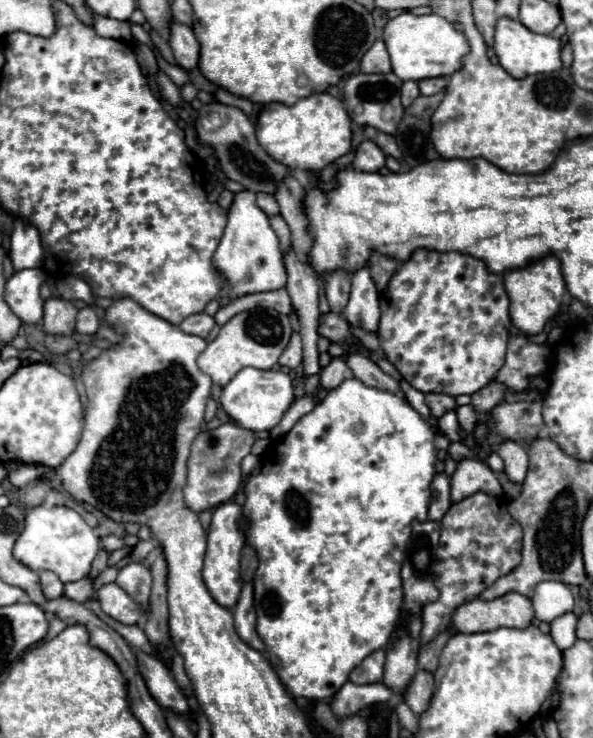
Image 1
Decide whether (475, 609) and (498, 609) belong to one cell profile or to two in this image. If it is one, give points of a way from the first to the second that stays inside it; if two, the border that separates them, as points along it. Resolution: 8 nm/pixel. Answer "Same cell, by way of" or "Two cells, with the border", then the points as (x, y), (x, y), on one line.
Same cell, by way of (482, 616)

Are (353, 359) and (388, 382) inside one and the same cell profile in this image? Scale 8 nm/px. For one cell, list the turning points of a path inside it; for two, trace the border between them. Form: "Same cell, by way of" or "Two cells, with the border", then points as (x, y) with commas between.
Same cell, by way of (385, 380)

